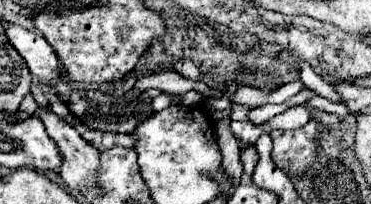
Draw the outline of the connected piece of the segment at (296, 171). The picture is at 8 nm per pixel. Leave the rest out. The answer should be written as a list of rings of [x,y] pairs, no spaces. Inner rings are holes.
[[[313,119],[293,131],[271,131],[273,163],[293,177],[303,177],[319,161],[319,123]]]

